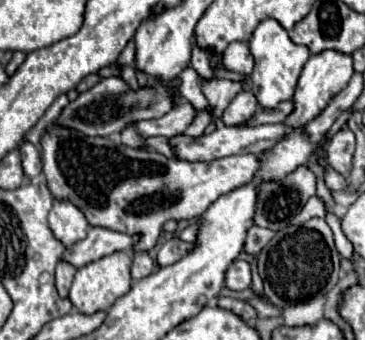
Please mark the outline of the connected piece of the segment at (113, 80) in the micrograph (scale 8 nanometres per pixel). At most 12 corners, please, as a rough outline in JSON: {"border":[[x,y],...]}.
{"border":[[102,79],[70,101],[54,125],[106,137],[174,105],[172,85],[130,91]]}

